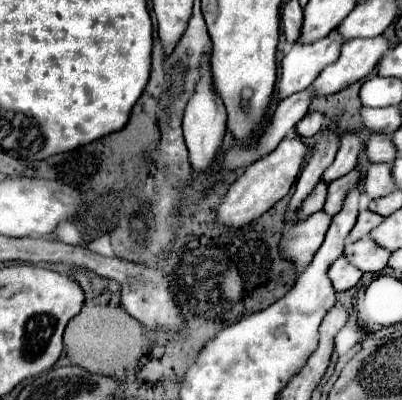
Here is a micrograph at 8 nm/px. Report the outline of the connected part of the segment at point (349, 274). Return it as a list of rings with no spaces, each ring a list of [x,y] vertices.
[[[339,257],[331,267],[329,267],[329,279],[333,281],[333,287],[335,291],[347,291],[351,287],[355,287],[361,279],[361,271],[349,263],[349,259],[345,257]]]

